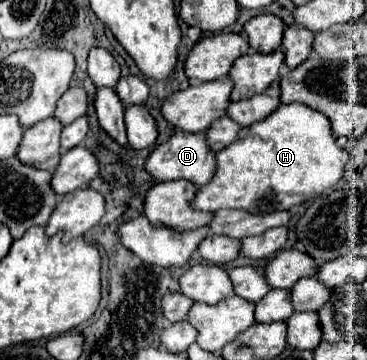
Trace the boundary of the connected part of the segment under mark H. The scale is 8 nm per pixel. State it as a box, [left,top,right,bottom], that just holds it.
[194,104,350,214]

